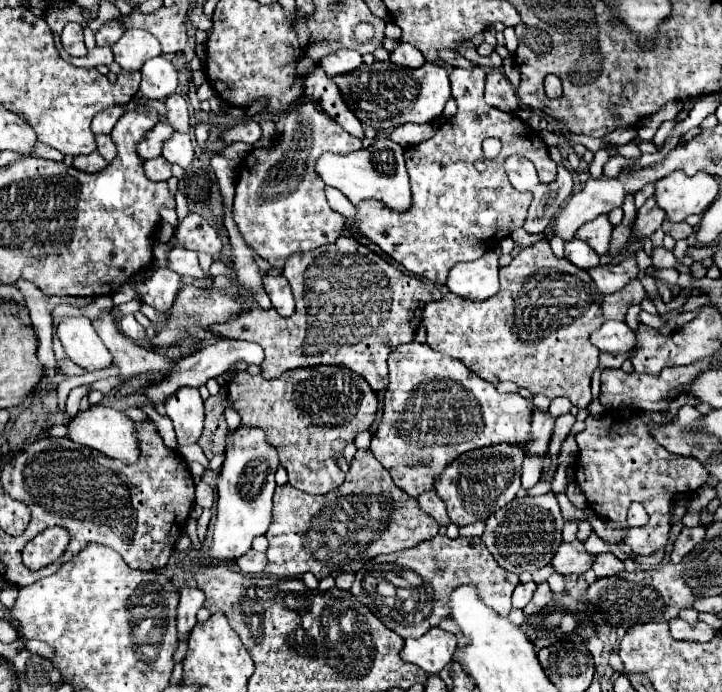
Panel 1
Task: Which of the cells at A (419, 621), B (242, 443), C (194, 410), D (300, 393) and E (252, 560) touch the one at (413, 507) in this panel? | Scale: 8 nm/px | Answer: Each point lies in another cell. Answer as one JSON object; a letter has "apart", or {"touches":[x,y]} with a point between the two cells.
{"A":{"touches":[394,552]},"B":{"touches":[271,510]},"C":"apart","D":{"touches":[317,494]},"E":{"touches":[266,563]}}

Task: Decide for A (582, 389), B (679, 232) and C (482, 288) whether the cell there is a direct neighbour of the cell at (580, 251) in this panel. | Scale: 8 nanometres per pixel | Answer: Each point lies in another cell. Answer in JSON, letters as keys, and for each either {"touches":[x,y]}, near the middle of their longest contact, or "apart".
{"A":{"touches":[574,264]},"B":"apart","C":"apart"}

